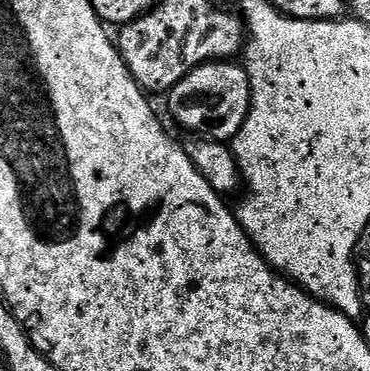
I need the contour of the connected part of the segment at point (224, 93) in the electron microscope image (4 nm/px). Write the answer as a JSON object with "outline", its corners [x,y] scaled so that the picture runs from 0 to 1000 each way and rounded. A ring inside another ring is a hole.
{"outline":[[[638,164],[549,170],[451,248],[457,299],[522,367],[624,380],[654,348],[681,280],[681,232],[668,189],[627,167]]]}

